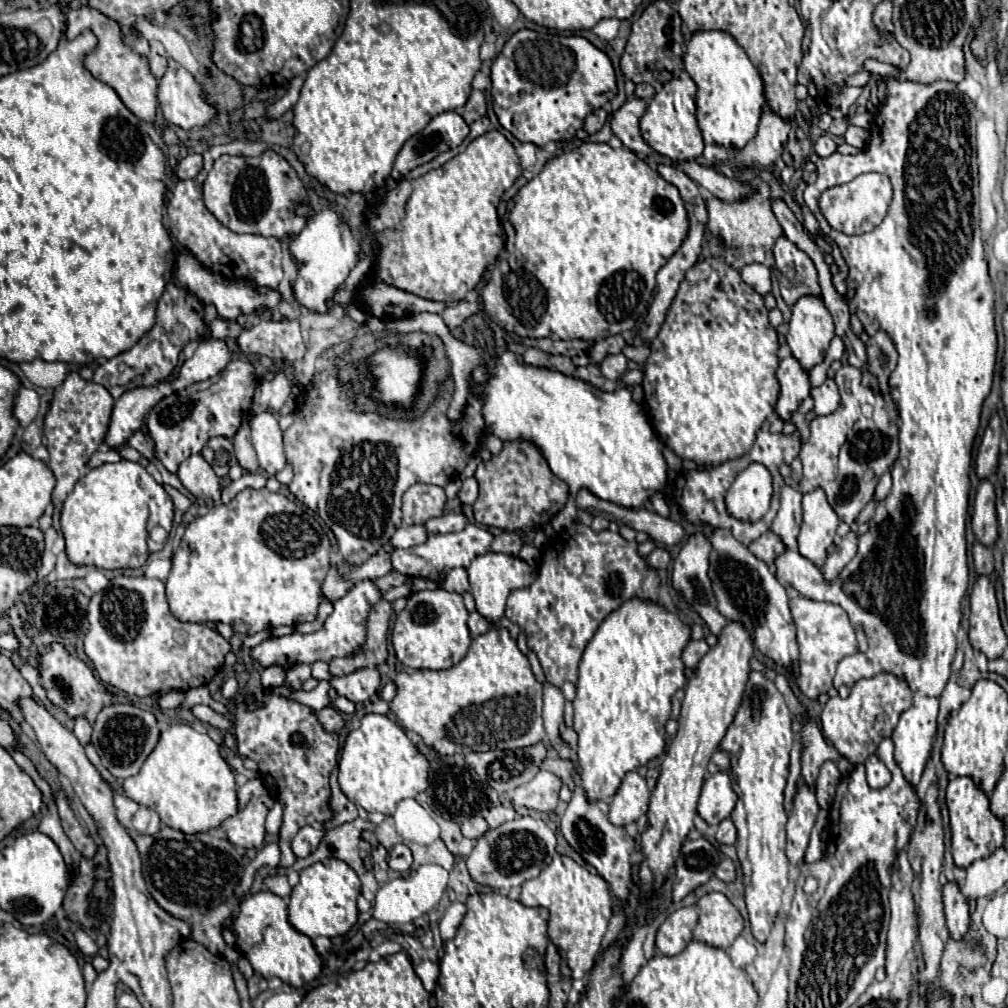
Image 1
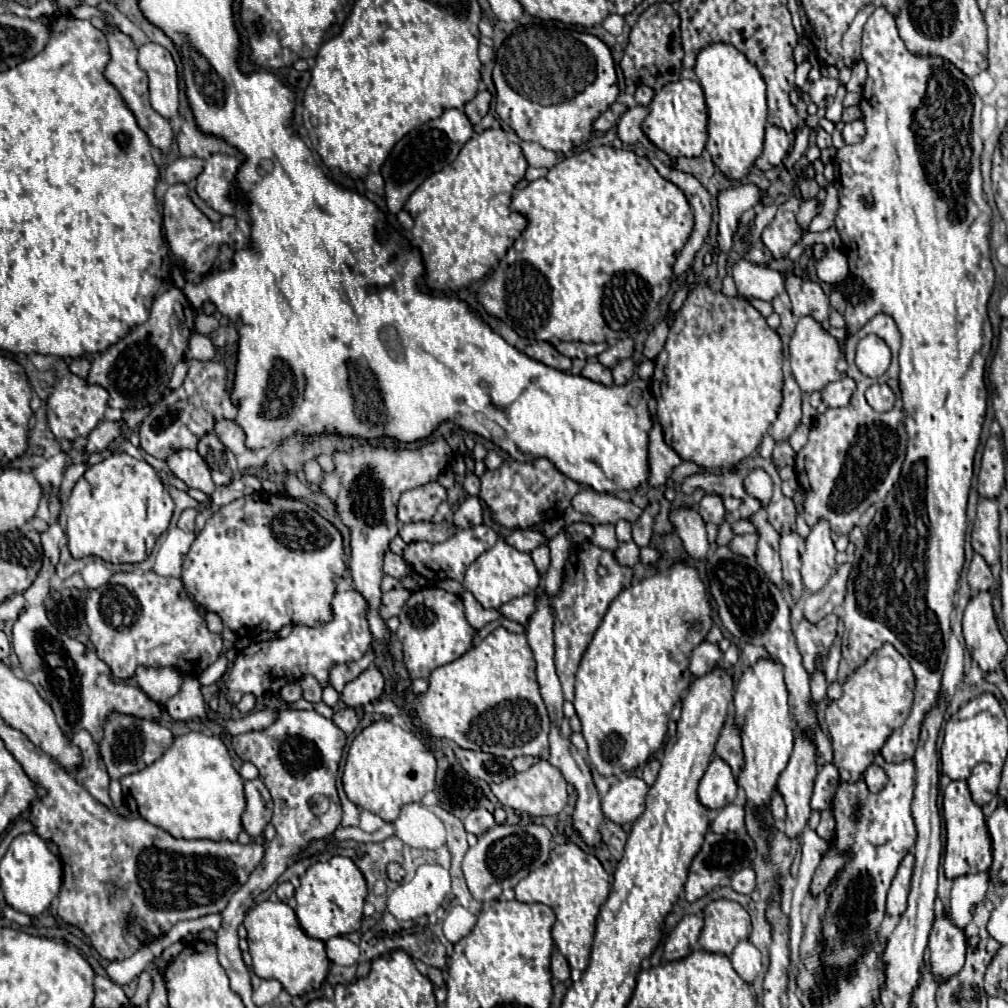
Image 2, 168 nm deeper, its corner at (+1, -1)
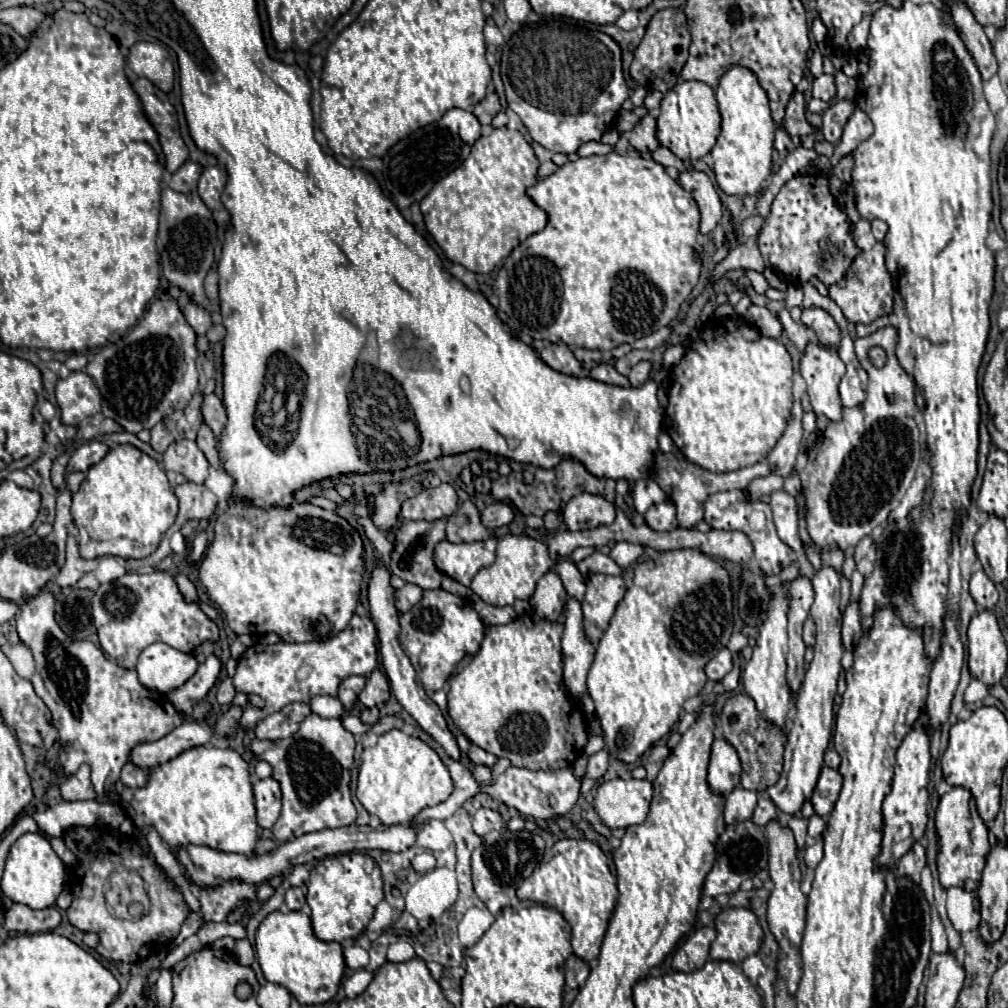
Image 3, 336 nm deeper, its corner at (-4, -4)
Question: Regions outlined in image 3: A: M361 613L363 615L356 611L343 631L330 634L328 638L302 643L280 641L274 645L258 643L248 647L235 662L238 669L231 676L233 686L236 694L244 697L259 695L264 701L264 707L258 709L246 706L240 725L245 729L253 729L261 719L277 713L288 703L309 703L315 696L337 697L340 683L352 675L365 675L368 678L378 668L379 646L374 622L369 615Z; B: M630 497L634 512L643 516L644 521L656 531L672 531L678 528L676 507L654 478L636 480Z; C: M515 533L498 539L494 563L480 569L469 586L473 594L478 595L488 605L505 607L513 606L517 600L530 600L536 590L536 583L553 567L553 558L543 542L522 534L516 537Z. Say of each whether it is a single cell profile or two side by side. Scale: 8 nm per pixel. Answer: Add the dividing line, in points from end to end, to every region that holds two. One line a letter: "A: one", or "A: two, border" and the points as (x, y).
A: one
B: two, border (672, 502), (664, 501), (653, 504), (643, 516)
C: one

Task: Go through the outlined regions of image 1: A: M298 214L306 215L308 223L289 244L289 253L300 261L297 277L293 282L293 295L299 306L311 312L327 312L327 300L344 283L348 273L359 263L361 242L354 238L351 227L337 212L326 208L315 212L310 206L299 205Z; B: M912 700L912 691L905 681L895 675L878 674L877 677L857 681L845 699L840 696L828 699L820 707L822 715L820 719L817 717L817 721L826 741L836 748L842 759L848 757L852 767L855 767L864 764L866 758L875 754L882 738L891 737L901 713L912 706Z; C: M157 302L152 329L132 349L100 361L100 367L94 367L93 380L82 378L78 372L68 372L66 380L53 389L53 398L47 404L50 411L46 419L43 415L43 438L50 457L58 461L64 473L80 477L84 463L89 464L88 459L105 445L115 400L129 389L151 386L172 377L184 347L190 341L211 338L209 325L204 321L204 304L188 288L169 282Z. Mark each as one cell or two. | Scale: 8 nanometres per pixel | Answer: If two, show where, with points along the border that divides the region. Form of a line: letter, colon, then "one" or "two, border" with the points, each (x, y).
A: one
B: one
C: two, border (92, 380), (101, 385), (114, 400)

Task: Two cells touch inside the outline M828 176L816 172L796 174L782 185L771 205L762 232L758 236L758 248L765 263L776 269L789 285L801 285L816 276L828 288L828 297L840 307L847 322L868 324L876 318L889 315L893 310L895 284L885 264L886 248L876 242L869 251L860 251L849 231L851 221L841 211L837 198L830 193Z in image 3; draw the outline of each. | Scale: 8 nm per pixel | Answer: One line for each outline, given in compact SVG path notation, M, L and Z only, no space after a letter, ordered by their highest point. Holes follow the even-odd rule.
M819 172L796 174L784 183L758 236L758 248L765 263L776 269L789 285L804 284L813 276L826 287L839 283L860 252L849 231L851 221L830 193L827 177Z
M876 242L869 251L860 251L842 280L827 287L828 297L840 307L847 322L868 324L892 312L895 284L886 268L885 253L886 248L882 242Z

